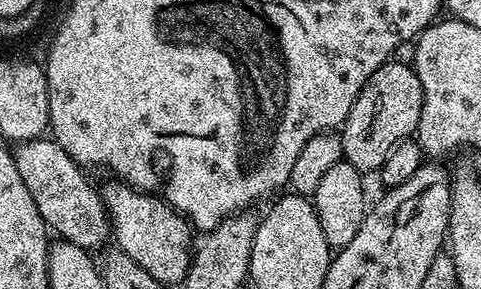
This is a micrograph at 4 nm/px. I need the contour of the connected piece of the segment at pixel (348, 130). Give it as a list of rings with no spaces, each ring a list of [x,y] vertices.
[[[392,61],[382,63],[377,73],[365,81],[341,128],[344,160],[364,173],[378,172],[391,150],[400,141],[412,138],[418,132],[422,104],[423,90],[414,66]]]

